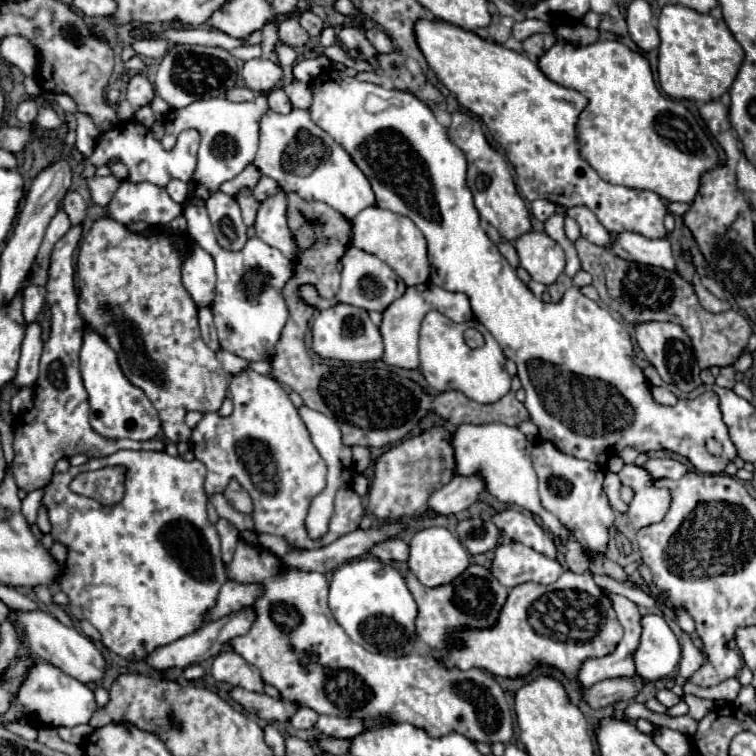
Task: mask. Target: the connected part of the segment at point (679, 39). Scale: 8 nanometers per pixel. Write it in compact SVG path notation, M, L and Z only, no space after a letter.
M665 5L657 29L661 37L659 83L669 97L715 101L729 91L745 53L723 19L701 15L685 5Z

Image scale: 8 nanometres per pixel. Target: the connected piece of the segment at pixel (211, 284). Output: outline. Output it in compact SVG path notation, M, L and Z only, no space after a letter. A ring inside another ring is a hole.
M191 245L183 261L183 285L197 307L211 305L215 297L215 263L199 245Z

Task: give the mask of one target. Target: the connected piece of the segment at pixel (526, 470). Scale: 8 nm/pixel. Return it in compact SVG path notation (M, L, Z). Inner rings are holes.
M489 423L489 425L459 425L453 435L453 447L455 447L455 463L459 475L473 475L481 473L487 489L493 497L499 501L515 503L523 509L529 509L537 519L543 521L543 527L561 541L561 545L567 543L567 527L559 523L555 515L551 515L547 509L543 509L539 495L537 495L537 475L531 465L531 449L533 443L527 441L527 437L517 429L503 423Z

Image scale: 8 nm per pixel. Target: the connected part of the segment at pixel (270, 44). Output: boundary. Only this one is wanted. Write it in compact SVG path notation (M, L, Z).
M269 23L269 25L263 29L263 43L261 43L261 47L263 47L263 51L267 53L267 55L263 55L263 57L277 61L277 57L271 55L275 45L277 45L277 27L275 27L275 23Z

